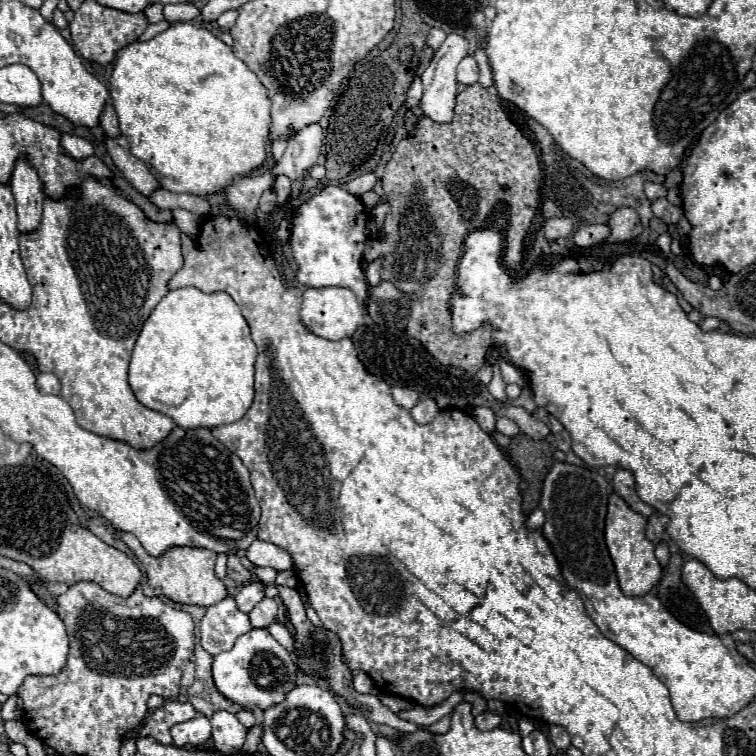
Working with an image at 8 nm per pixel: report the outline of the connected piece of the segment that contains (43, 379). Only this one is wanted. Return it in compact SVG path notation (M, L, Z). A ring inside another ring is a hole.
M52 372L38 374L36 386L38 386L38 390L44 392L44 394L58 394L58 392L60 392L60 382L58 382L58 378L56 378Z

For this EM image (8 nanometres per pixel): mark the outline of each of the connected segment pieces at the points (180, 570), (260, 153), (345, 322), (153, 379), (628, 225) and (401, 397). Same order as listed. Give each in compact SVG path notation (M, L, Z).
M116 530L116 536L120 540L126 542L126 546L136 554L136 558L140 560L140 564L146 570L148 576L148 584L150 586L160 586L160 592L168 598L172 598L174 602L182 602L182 604L198 604L198 606L212 606L216 602L220 602L226 596L226 586L222 580L216 578L214 574L214 562L216 562L216 552L212 550L204 550L204 548L190 548L190 546L182 546L182 548L168 548L162 556L150 556L142 544L138 542L136 536L132 536L130 532L120 532Z
M174 22L168 30L160 32L152 40L132 42L132 44L120 48L116 52L114 70L112 70L112 78L110 78L110 98L112 98L114 110L118 114L120 132L130 142L130 152L138 160L148 164L148 168L158 176L162 188L166 188L170 192L188 192L188 194L196 194L196 196L216 194L224 186L228 186L236 176L244 176L244 174L256 170L266 160L266 140L268 140L268 132L270 132L270 100L268 100L268 92L258 82L256 74L240 58L234 56L232 48L226 46L218 36L214 36L204 26L196 26L192 22Z
M306 288L304 302L300 310L302 324L316 336L326 340L342 340L350 338L356 328L362 324L366 316L366 308L356 300L356 294L348 288Z
M196 286L168 290L132 350L130 388L138 402L170 416L180 428L216 428L240 420L252 406L256 356L250 328L230 294L206 294Z
M618 208L610 220L608 220L608 226L612 228L612 234L606 238L608 242L624 242L624 240L632 240L636 238L636 234L642 232L642 222L640 222L640 216L634 208Z
M392 386L392 388L390 388L390 394L392 394L394 402L396 402L398 406L406 408L406 410L410 410L410 408L416 404L416 400L420 400L418 392L416 392L416 390L412 390L412 388L400 388L400 386Z

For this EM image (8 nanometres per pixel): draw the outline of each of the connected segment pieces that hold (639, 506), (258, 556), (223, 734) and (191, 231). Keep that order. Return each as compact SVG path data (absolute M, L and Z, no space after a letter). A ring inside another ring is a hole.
M618 470L612 478L612 486L614 486L614 492L618 496L622 496L626 500L626 504L634 510L634 512L640 512L642 516L652 516L654 514L654 508L648 506L646 502L642 502L636 494L636 484L634 484L634 476L630 470Z
M258 538L246 550L246 557L256 566L271 567L277 572L293 569L294 565L287 551Z
M216 710L210 720L216 750L220 750L222 754L242 752L242 744L246 740L246 728L238 722L238 718L226 710Z
M172 210L172 212L174 212L174 222L176 222L176 226L178 226L186 236L196 238L198 232L200 232L200 222L198 222L198 218L196 218L192 212L188 212L188 210Z

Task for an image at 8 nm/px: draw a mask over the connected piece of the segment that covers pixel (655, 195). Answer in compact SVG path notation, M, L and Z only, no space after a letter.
M650 180L644 184L644 190L646 190L646 196L648 196L650 202L654 202L654 200L658 200L658 198L664 198L666 192L668 192L662 184L658 184L658 182L650 182Z

